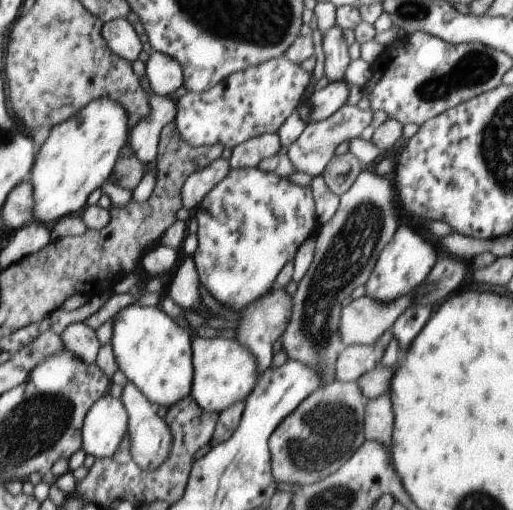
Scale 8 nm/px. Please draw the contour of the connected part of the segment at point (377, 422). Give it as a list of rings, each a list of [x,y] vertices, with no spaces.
[[[379,396],[368,399],[364,407],[364,439],[389,443],[393,427],[393,412],[389,398]]]

